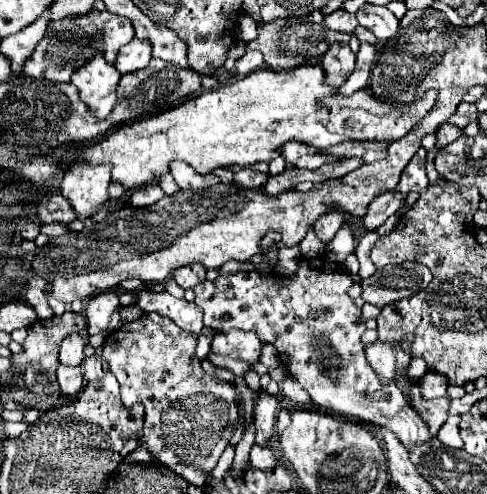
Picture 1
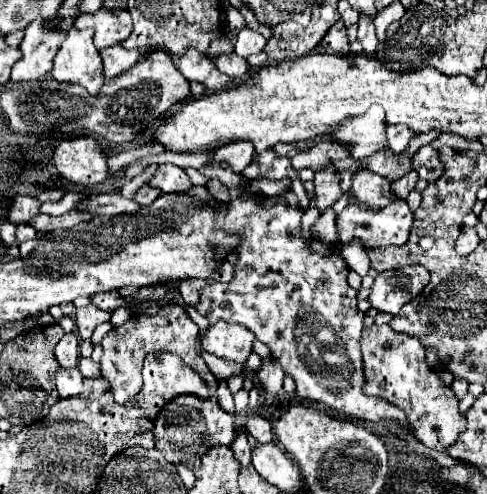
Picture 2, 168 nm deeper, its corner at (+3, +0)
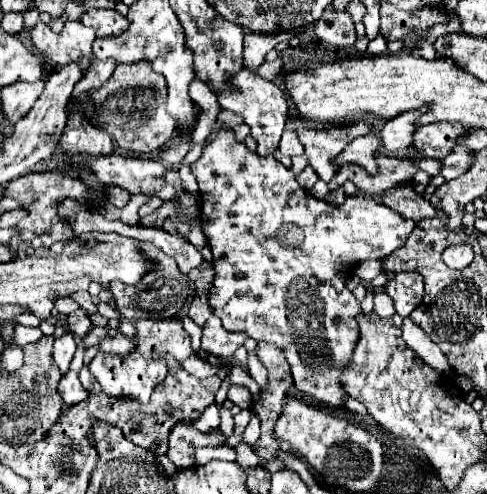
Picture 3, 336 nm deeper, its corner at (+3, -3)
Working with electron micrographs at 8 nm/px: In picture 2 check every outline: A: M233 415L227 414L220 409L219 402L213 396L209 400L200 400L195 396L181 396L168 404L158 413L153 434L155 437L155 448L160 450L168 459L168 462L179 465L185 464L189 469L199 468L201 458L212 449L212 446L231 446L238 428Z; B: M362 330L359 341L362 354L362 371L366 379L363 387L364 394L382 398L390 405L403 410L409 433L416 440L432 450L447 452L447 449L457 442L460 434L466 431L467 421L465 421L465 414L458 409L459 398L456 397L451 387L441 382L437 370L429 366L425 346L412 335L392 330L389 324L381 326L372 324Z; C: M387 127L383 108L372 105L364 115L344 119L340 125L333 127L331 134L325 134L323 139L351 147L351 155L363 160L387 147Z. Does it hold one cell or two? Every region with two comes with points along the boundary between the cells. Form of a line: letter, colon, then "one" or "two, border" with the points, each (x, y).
A: one
B: one
C: one

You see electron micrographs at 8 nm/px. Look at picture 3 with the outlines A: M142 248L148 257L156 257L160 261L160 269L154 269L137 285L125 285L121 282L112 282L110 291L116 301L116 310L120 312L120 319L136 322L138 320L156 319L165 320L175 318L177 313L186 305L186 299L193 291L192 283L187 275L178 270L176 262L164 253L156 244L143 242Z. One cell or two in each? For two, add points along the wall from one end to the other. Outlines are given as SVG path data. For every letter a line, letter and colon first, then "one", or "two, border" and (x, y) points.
A: one

